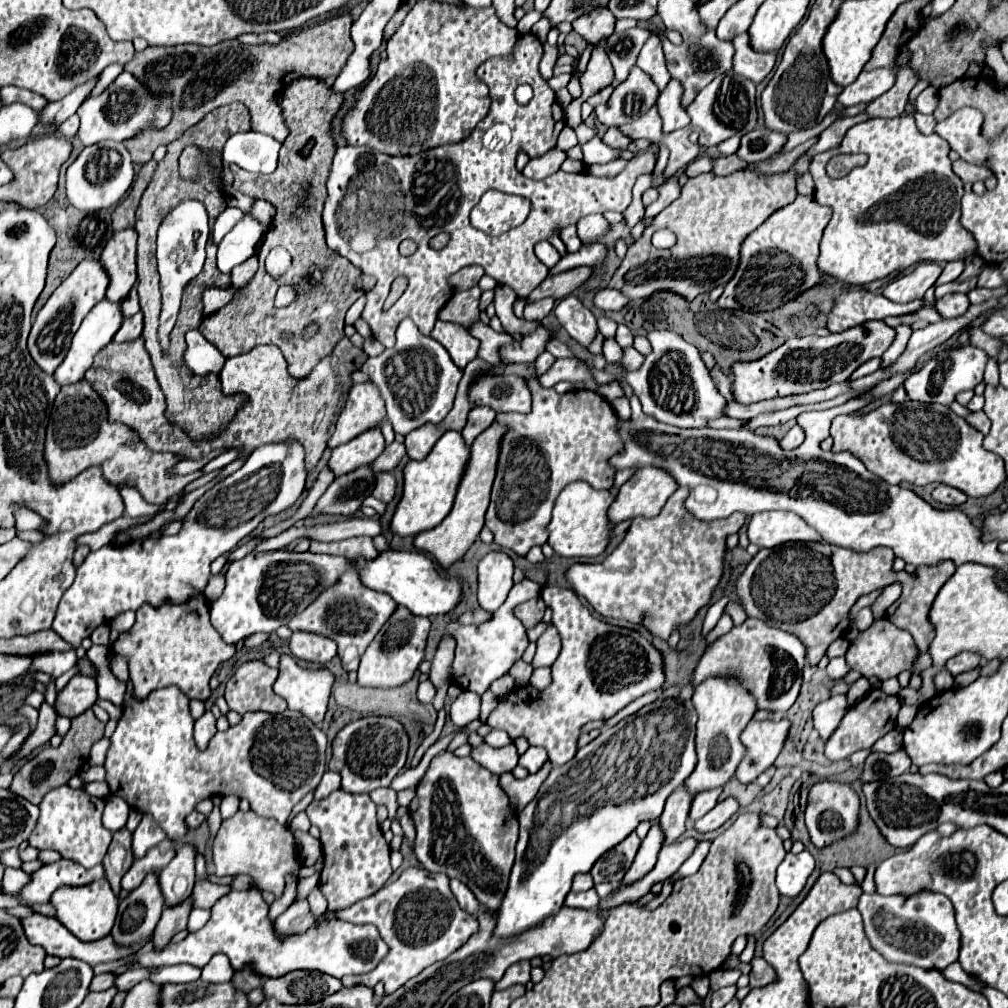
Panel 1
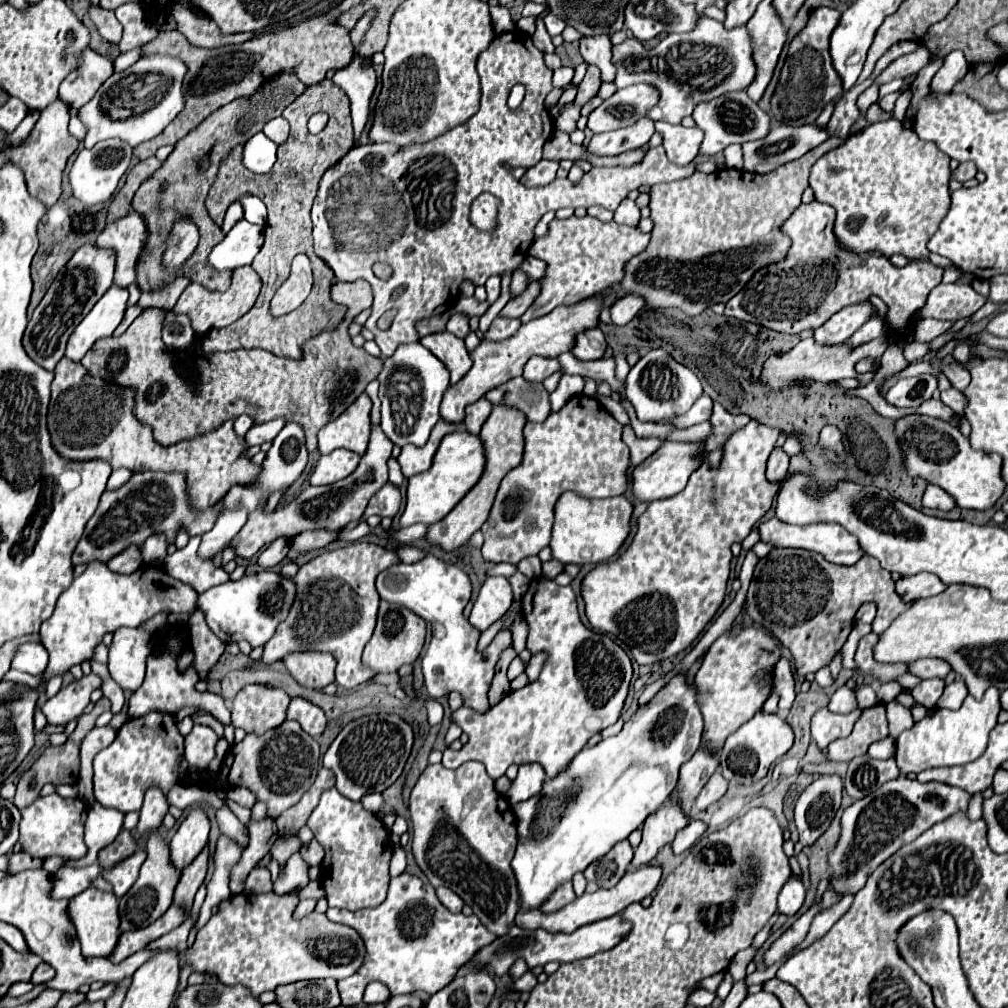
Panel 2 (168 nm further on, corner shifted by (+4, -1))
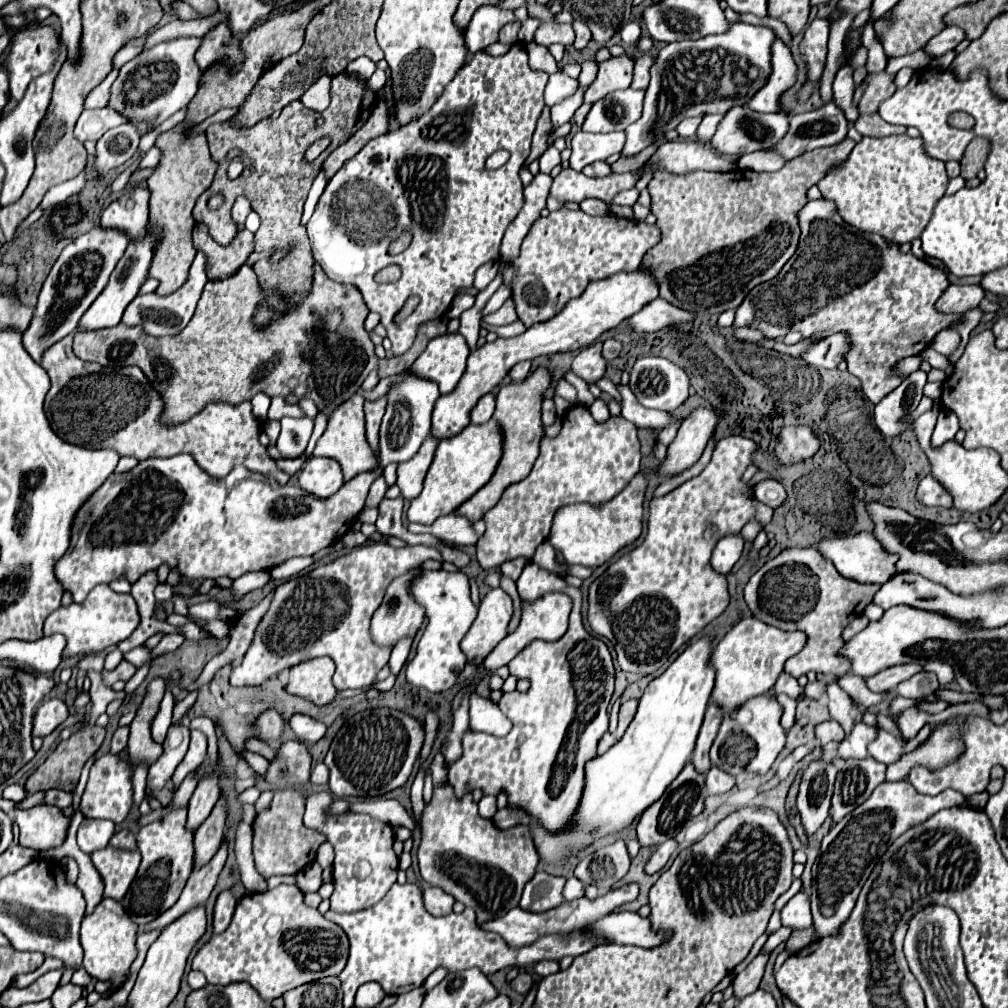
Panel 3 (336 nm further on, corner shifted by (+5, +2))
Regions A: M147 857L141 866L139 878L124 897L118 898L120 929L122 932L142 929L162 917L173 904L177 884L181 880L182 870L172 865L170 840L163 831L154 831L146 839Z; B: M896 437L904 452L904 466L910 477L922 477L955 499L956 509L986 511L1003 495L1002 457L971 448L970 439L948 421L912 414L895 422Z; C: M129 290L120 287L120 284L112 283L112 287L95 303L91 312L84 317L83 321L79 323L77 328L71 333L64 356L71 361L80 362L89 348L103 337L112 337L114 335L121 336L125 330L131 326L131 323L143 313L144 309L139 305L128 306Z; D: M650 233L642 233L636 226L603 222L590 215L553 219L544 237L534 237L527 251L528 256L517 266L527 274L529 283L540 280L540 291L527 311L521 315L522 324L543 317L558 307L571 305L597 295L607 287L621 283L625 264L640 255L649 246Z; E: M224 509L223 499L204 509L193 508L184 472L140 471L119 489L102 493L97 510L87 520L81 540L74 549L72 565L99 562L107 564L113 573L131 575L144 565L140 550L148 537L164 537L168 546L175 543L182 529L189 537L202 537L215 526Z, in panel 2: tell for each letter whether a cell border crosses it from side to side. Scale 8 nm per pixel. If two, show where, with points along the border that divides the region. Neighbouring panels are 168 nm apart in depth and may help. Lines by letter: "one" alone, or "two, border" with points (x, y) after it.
A: one
B: one
C: two, border (128, 306), (124, 310), (121, 322), (113, 331), (115, 334)
D: two, border (528, 256), (541, 259), (545, 264), (540, 280)
E: two, border (139, 550), (134, 545), (131, 545), (105, 563)

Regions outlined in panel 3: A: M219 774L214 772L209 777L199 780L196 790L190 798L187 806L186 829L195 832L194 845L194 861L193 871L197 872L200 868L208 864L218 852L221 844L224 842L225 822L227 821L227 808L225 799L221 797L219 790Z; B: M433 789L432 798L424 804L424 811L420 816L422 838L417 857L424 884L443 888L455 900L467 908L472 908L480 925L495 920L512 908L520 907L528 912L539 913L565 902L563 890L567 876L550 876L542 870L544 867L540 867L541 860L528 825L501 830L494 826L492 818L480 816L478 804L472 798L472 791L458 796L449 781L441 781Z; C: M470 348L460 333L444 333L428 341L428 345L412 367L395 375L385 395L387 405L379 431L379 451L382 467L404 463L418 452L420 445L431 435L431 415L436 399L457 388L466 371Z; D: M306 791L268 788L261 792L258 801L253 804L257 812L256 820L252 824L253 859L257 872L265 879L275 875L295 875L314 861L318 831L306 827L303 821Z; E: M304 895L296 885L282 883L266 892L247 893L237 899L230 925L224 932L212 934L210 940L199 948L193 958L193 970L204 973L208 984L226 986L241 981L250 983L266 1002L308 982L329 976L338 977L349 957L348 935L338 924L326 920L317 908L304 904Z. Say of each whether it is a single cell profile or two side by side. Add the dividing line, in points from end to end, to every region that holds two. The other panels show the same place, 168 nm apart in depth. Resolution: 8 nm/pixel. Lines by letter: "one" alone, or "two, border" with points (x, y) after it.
A: two, border (221, 798), (215, 803), (210, 813), (195, 831)
B: two, border (540, 867), (525, 884), (520, 894), (519, 906)
C: two, border (408, 369), (431, 379), (438, 386), (441, 393)
D: two, border (273, 790), (272, 799), (268, 807), (257, 813)
E: one

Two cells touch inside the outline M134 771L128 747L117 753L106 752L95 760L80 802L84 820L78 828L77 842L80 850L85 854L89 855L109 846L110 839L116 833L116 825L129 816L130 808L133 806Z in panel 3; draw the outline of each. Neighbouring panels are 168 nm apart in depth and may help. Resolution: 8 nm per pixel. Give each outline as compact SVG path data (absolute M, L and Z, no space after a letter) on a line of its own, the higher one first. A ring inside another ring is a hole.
M128 747L117 753L106 752L97 758L90 769L88 783L81 797L80 807L84 817L87 819L106 819L115 824L119 824L127 818L130 808L133 806L132 776L134 776L134 771Z
M84 817L77 834L80 850L89 855L109 846L110 839L116 833L116 825L110 820Z

